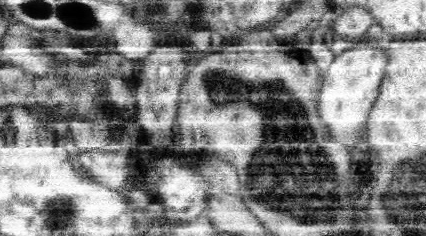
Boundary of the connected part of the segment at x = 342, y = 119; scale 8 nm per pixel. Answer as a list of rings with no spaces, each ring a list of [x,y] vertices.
[[[360,39],[352,40],[353,45],[349,49],[336,56],[327,73],[323,77],[323,88],[319,97],[319,115],[322,116],[324,123],[328,123],[332,135],[338,139],[340,143],[354,143],[356,141],[356,133],[358,129],[366,124],[369,118],[370,110],[380,93],[380,86],[383,82],[388,62],[391,61],[391,50],[389,40],[385,42],[362,41]]]

